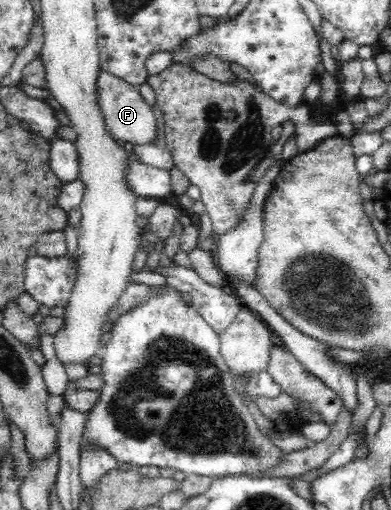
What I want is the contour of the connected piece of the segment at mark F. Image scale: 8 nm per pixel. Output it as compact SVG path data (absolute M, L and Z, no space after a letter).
M102 70L97 79L97 105L105 117L107 131L116 140L129 147L153 144L159 135L159 127L152 107L146 103L138 87Z

